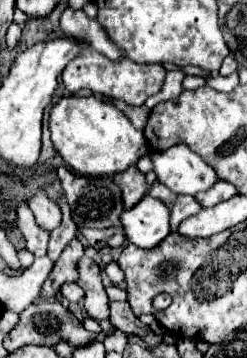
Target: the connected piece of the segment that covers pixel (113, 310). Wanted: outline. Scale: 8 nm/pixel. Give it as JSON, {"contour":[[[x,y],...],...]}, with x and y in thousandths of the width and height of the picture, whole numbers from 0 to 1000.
{"contour":[[[453,844],[445,849],[445,894],[494,927],[567,933],[575,919],[575,902],[543,883],[543,872],[534,872],[518,844]]]}

